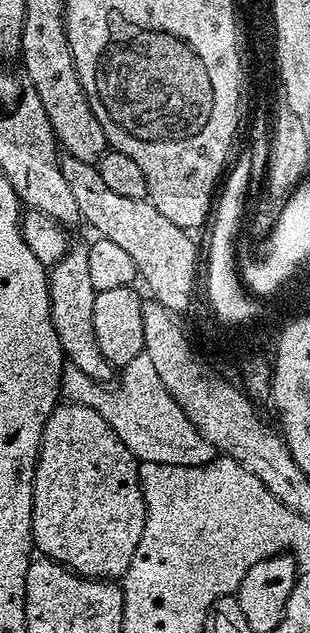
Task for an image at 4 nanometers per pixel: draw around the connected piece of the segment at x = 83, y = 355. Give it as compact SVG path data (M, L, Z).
M70 244L69 250L48 270L49 302L51 303L51 319L55 333L59 335L61 349L65 352L68 364L79 367L85 375L91 375L96 381L112 382L115 367L103 359L103 351L99 351L99 343L95 339L95 295L97 289L91 287L91 271L87 264L88 244Z

